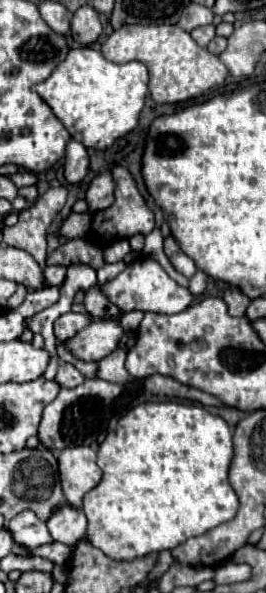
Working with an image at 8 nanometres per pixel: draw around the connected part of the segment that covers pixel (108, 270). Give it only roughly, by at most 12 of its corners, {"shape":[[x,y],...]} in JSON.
{"shape":[[125,263],[103,265],[97,271],[97,285],[117,277]]}

